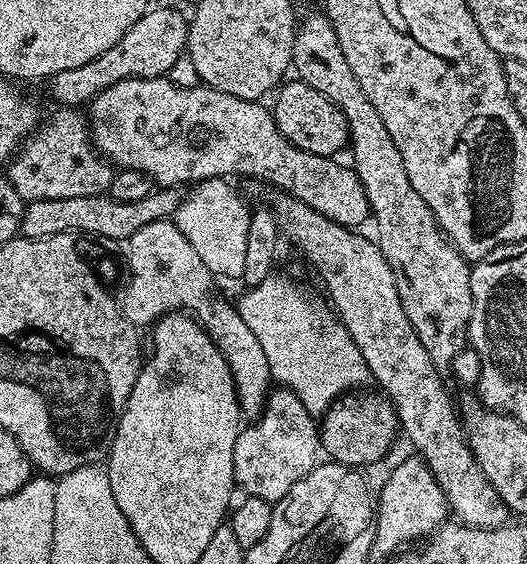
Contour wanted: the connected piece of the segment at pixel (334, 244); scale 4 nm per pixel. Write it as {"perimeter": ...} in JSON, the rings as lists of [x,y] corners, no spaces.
{"perimeter":[[[280,190],[272,193],[273,201],[271,201],[271,207],[275,218],[277,219],[277,227],[280,235],[285,236],[294,244],[295,247],[299,248],[303,255],[309,259],[309,264],[314,268],[315,271],[321,275],[321,280],[325,283],[325,288],[329,291],[329,296],[333,299],[332,307],[335,309],[336,315],[339,317],[342,324],[344,324],[346,330],[351,334],[351,338],[355,342],[355,346],[359,346],[359,354],[363,358],[363,362],[369,368],[370,377],[375,381],[377,379],[376,387],[380,389],[384,395],[388,396],[393,402],[394,408],[397,410],[397,418],[399,421],[400,431],[403,436],[406,436],[411,443],[414,444],[416,451],[419,453],[425,464],[428,465],[433,476],[439,482],[439,486],[443,490],[445,497],[449,499],[449,506],[452,515],[456,517],[462,524],[470,524],[472,528],[503,528],[510,523],[511,513],[509,507],[499,498],[499,494],[495,490],[495,486],[491,486],[491,482],[487,482],[487,474],[483,474],[483,470],[477,464],[477,459],[473,457],[473,451],[469,448],[467,443],[467,437],[463,431],[462,421],[459,419],[458,413],[455,411],[455,400],[449,397],[449,392],[445,389],[445,384],[441,381],[438,365],[434,364],[431,354],[427,354],[427,349],[423,347],[423,342],[419,342],[419,334],[415,334],[415,330],[411,326],[411,322],[407,322],[407,314],[403,314],[403,302],[399,302],[399,290],[397,289],[397,283],[393,277],[393,271],[391,266],[387,262],[387,258],[383,258],[381,253],[381,247],[378,246],[372,239],[369,240],[365,236],[360,236],[360,231],[344,228],[342,224],[336,224],[331,218],[327,218],[322,212],[315,211],[311,206],[307,206],[303,202],[299,202],[299,198],[289,195],[287,192]]]}

